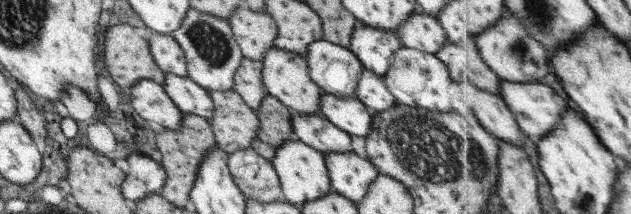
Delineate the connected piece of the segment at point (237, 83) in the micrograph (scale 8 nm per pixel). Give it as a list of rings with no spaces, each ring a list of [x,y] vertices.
[[[242,57],[233,75],[233,91],[253,111],[267,95],[261,83],[261,69],[261,62]]]

